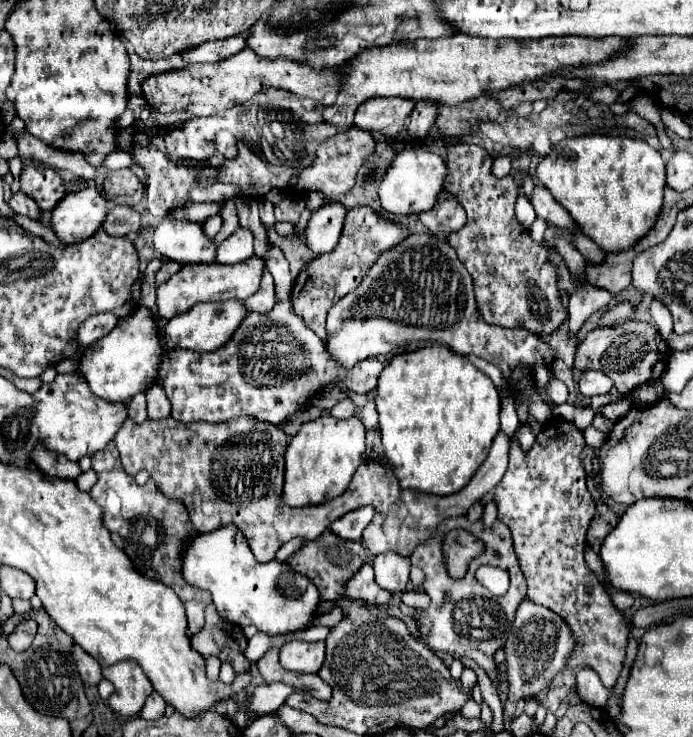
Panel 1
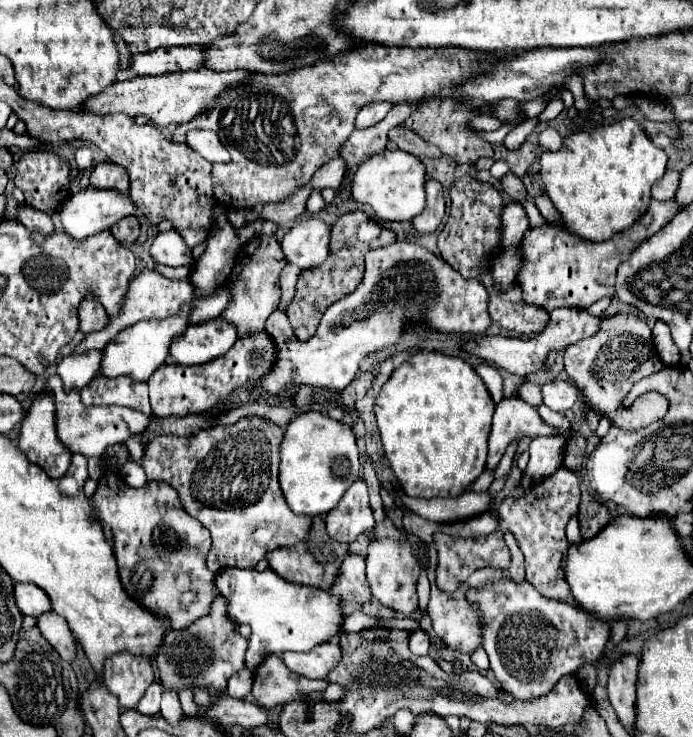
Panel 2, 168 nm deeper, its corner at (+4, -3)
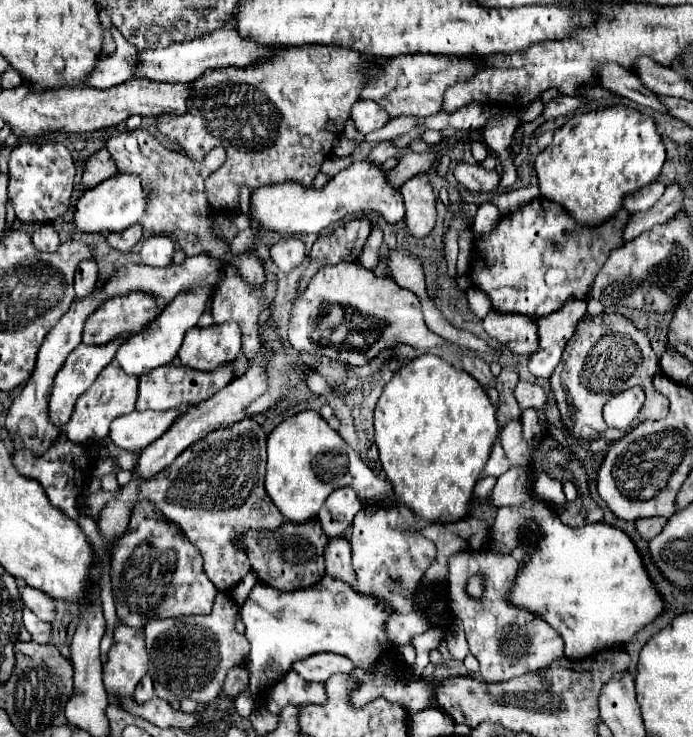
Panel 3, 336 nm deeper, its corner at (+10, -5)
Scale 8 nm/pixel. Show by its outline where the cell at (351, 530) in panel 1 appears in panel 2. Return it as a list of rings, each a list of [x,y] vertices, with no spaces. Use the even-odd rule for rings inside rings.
[[[362,479],[356,481],[340,499],[340,505],[326,515],[326,531],[332,539],[352,543],[360,533],[374,529],[374,517],[368,503],[368,487]]]

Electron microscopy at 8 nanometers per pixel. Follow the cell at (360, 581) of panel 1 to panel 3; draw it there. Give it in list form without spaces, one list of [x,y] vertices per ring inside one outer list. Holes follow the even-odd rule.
[[[344,535],[328,539],[326,551],[324,551],[326,573],[330,577],[342,579],[346,583],[354,583],[354,569],[352,569],[350,555],[352,555],[350,553],[350,541]]]

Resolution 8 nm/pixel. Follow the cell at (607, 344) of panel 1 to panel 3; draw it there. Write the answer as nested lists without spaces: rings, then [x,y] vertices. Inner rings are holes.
[[[602,313],[602,315],[586,315],[578,321],[568,347],[564,349],[562,361],[550,377],[550,387],[560,409],[560,419],[572,437],[582,441],[592,439],[608,439],[616,441],[616,429],[610,429],[602,419],[602,407],[610,399],[602,391],[618,391],[618,387],[642,387],[646,393],[646,401],[640,409],[640,419],[662,419],[668,413],[666,399],[658,397],[652,387],[652,375],[658,371],[656,355],[650,347],[648,337],[632,325],[630,319],[620,313]]]

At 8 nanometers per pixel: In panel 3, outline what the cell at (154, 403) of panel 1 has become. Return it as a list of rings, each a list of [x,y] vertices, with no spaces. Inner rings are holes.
[[[110,361],[102,369],[102,373],[98,375],[98,379],[92,383],[92,387],[78,399],[74,415],[72,415],[70,423],[62,429],[62,433],[70,441],[80,443],[80,445],[90,445],[90,443],[102,441],[104,437],[108,437],[110,423],[116,417],[122,417],[122,415],[128,415],[128,413],[134,411],[136,397],[138,397],[136,393],[138,393],[138,377],[124,373],[122,367],[118,365],[118,361]]]

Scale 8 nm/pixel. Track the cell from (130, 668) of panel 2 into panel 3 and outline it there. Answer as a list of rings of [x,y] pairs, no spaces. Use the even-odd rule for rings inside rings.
[[[118,623],[114,643],[104,665],[104,687],[112,695],[132,695],[148,671],[148,653],[144,631]]]

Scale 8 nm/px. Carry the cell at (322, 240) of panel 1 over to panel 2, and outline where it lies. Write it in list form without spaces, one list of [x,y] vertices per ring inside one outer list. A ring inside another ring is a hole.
[[[322,219],[298,221],[282,239],[282,251],[286,259],[300,269],[320,265],[330,253],[332,227]]]

